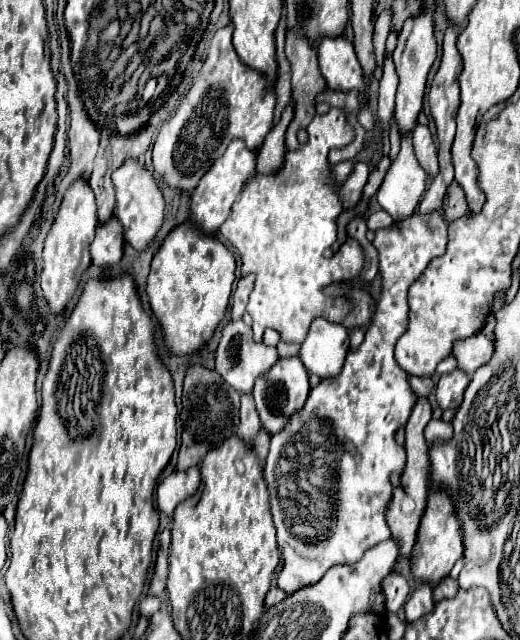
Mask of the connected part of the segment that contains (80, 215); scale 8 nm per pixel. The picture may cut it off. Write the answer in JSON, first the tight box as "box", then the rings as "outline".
{"box":[41,179,97,315],"outline":[[[79,179],[75,181],[61,203],[61,209],[51,225],[51,231],[47,233],[45,239],[45,249],[43,249],[43,273],[41,273],[41,289],[43,297],[51,307],[51,313],[59,315],[63,313],[65,305],[73,297],[81,275],[85,269],[91,265],[91,255],[89,255],[89,245],[95,237],[97,229],[97,213],[95,213],[95,195],[89,187],[87,181]]]}

